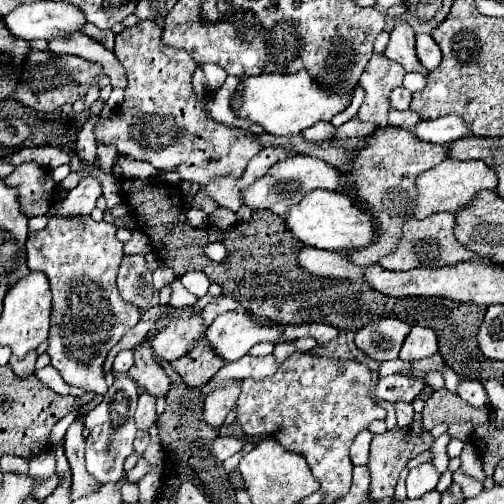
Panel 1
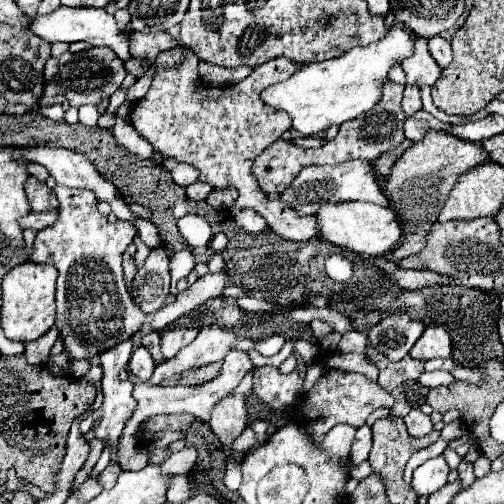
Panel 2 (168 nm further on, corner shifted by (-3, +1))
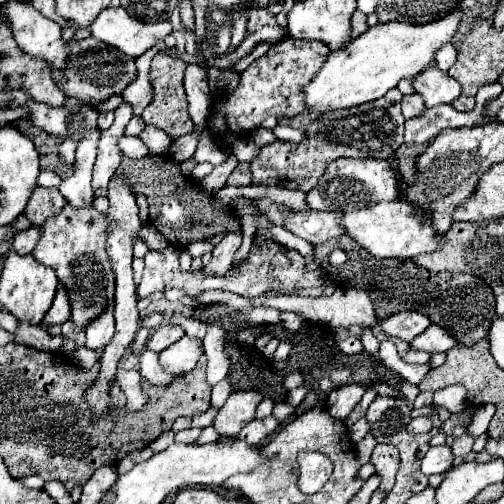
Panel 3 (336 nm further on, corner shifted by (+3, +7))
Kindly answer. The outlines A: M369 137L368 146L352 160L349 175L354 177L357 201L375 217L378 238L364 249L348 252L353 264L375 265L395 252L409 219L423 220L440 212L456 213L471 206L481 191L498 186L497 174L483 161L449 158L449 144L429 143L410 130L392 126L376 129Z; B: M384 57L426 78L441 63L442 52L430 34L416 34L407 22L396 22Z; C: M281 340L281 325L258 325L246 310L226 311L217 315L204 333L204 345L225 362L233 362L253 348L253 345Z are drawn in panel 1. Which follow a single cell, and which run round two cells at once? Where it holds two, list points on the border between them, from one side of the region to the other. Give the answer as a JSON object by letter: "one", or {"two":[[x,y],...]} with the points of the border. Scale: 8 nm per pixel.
{"A":{"two":[[450,158],[442,160],[424,171],[415,180],[417,197],[413,212],[414,217]]},"B":{"two":[[416,34],[414,49],[417,58],[430,71]]},"C":"one"}

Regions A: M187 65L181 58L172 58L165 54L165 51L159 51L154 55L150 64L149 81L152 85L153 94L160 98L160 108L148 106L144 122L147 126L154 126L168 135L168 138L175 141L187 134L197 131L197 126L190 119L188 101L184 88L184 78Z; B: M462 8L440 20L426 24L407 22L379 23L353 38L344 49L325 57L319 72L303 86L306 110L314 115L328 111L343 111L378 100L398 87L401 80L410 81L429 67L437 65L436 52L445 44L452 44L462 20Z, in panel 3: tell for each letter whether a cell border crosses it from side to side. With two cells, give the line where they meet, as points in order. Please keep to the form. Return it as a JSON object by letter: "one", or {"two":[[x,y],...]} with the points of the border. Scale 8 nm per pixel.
{"A":"one","B":"one"}

